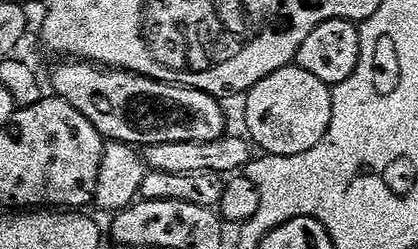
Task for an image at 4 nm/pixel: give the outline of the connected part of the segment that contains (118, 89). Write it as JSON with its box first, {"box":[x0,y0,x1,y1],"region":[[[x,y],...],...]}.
{"box":[50,60,225,148],"region":[[[64,60],[52,74],[50,90],[70,108],[82,112],[105,140],[147,148],[167,142],[213,142],[225,137],[221,99],[188,86],[155,82],[128,70],[83,60]]]}

